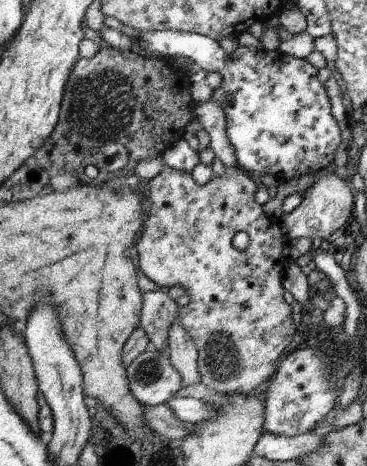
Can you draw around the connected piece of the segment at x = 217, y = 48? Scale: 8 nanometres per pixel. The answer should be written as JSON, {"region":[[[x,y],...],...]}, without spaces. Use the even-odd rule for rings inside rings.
{"region":[[[102,25],[97,32],[100,38],[109,46],[120,51],[131,51],[135,46],[147,52],[160,54],[162,57],[171,58],[175,54],[183,58],[193,60],[203,70],[219,72],[222,77],[221,85],[213,90],[213,100],[220,102],[227,98],[223,112],[227,118],[227,138],[235,150],[237,164],[249,174],[261,178],[261,176],[272,175],[278,180],[299,179],[305,174],[317,172],[333,162],[334,155],[338,148],[343,147],[341,130],[337,121],[331,114],[331,100],[325,91],[324,84],[318,79],[318,69],[307,62],[306,59],[295,58],[290,54],[277,50],[257,50],[246,46],[238,48],[229,56],[216,40],[203,36],[199,33],[192,33],[181,30],[153,30],[153,32],[140,32],[139,37],[133,38],[116,29]]]}

